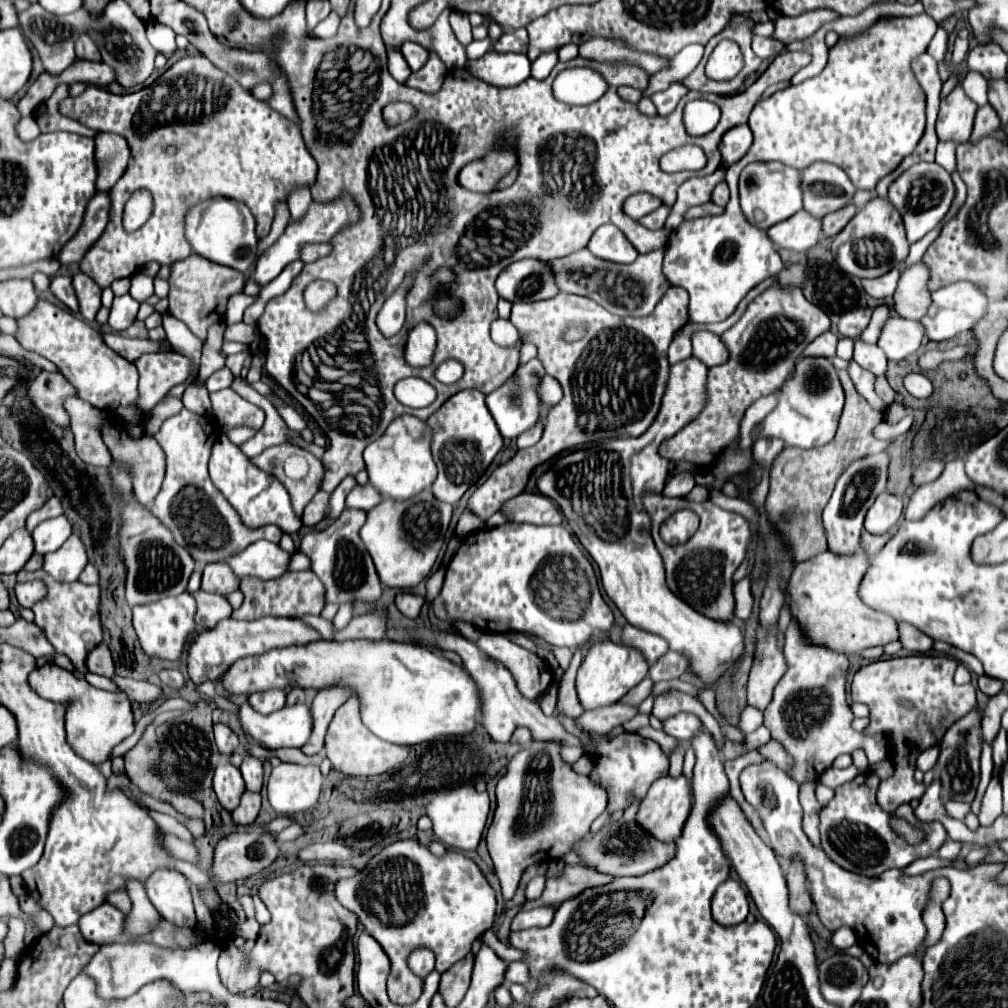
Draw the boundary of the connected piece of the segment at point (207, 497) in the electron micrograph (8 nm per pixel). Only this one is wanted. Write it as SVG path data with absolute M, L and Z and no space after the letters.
M187 408L167 418L155 434L155 440L167 456L167 472L161 492L151 506L151 512L161 520L163 526L167 526L175 534L175 540L191 552L197 566L205 566L209 562L219 562L227 556L233 556L261 538L279 544L283 536L279 526L263 526L257 530L249 530L245 526L241 528L237 512L213 486L207 472L211 448L217 438L217 422L211 416L199 416Z

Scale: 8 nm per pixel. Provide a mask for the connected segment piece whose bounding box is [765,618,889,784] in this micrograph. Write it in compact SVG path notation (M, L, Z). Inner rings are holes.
M793 618L785 632L785 658L789 668L775 686L771 704L765 708L765 726L771 730L771 736L779 740L793 756L795 768L791 778L799 784L809 778L819 778L837 756L851 754L855 748L865 750L869 764L881 762L889 756L883 734L865 734L851 726L855 716L847 704L845 684L849 658L845 654L807 640L805 630Z

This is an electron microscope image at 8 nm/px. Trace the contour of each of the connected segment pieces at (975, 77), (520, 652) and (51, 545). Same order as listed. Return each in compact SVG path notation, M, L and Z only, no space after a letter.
M969 72L967 78L963 80L963 90L965 94L977 104L977 106L985 106L988 103L988 82L981 74L977 72Z
M483 634L477 640L477 646L489 658L499 660L505 664L505 668L509 668L509 672L517 682L519 692L525 698L537 700L539 696L543 696L547 686L541 684L541 672L545 672L547 668L543 660L537 658L537 654L509 642L503 634Z
M57 516L51 520L43 520L33 530L33 542L37 554L49 554L63 546L63 542L71 536L71 524L65 516Z

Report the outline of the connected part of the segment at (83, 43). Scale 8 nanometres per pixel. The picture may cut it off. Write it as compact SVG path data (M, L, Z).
M81 36L77 40L75 52L77 52L77 58L83 58L83 60L101 60L101 54L99 54L97 46L87 36Z

